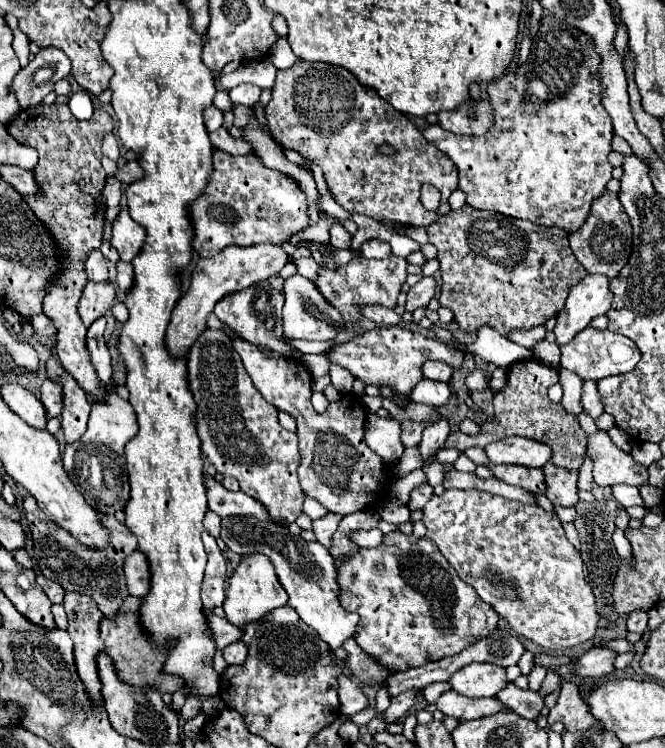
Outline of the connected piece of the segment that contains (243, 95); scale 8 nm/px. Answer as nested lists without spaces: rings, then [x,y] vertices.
[[[239,84],[229,90],[231,100],[237,104],[245,104],[245,106],[255,106],[259,102],[259,94],[261,94],[261,88],[253,84]]]

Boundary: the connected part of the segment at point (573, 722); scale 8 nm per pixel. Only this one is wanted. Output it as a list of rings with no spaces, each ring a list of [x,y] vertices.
[[[561,678],[559,698],[557,698],[555,708],[549,710],[547,722],[549,722],[549,726],[555,722],[563,722],[565,730],[583,732],[595,724],[595,718],[589,714],[587,704],[579,696],[579,688],[573,682]]]

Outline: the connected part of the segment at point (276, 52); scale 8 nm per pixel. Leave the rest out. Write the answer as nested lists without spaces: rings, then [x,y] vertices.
[[[279,38],[273,44],[273,50],[271,50],[271,54],[268,54],[268,58],[271,58],[271,62],[277,70],[287,70],[297,60],[297,56],[293,54],[287,38]]]

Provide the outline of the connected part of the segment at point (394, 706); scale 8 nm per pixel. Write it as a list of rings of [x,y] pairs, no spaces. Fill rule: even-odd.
[[[405,690],[399,696],[391,698],[391,706],[383,712],[383,718],[387,722],[397,722],[401,716],[407,714],[407,710],[415,704],[415,696],[419,690]]]

